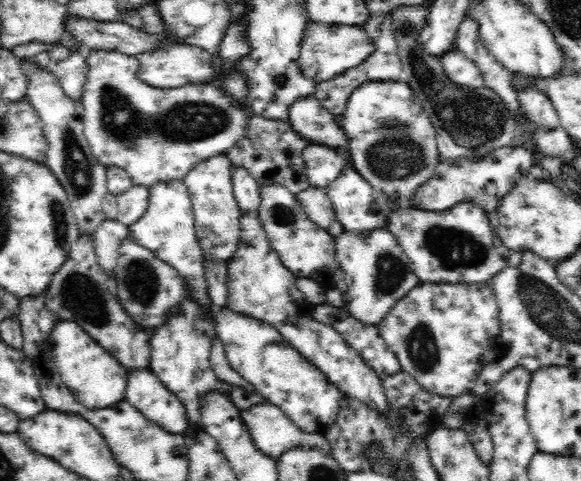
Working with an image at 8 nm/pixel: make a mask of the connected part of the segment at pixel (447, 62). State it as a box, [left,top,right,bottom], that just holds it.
[440,48,485,88]

